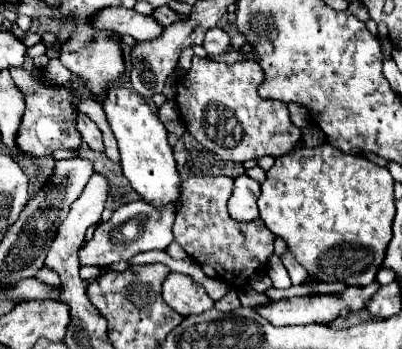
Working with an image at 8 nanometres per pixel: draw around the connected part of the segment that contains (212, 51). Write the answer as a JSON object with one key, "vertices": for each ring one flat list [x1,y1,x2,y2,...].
{"vertices":[[213,27,207,31,205,35,205,41,203,41,203,47,209,55,223,55,229,47,229,35,219,29,219,27]]}

